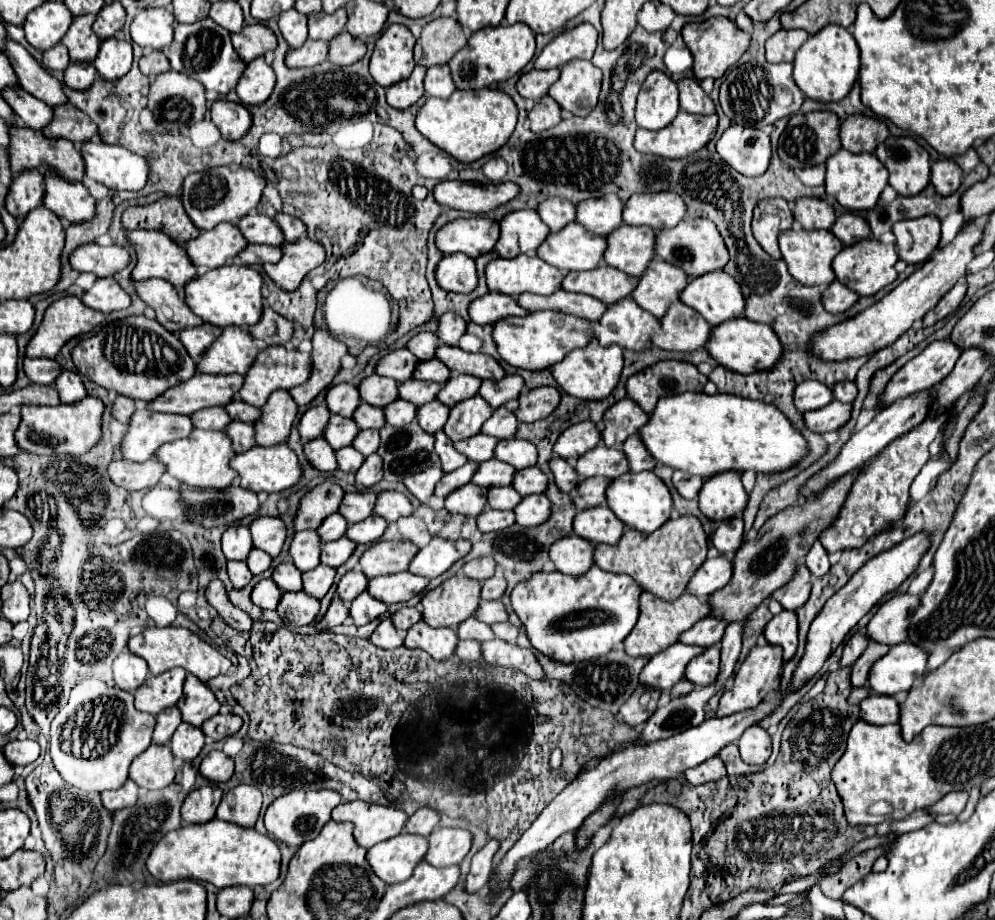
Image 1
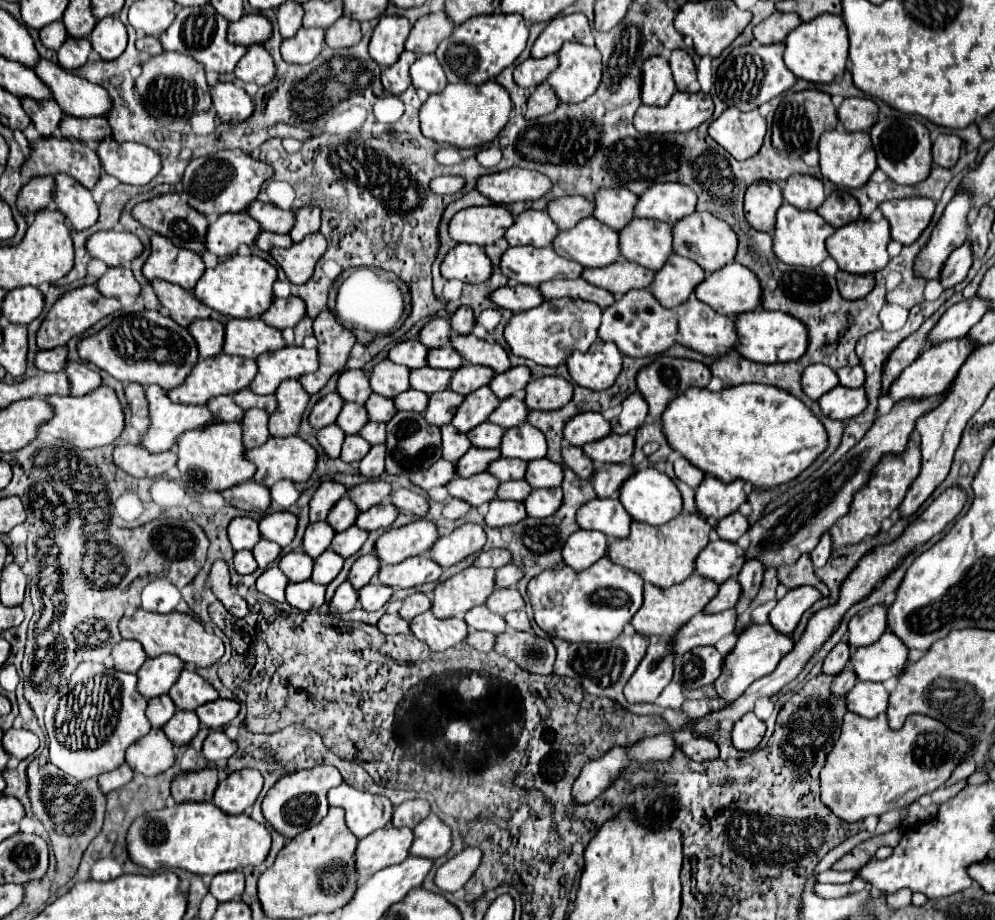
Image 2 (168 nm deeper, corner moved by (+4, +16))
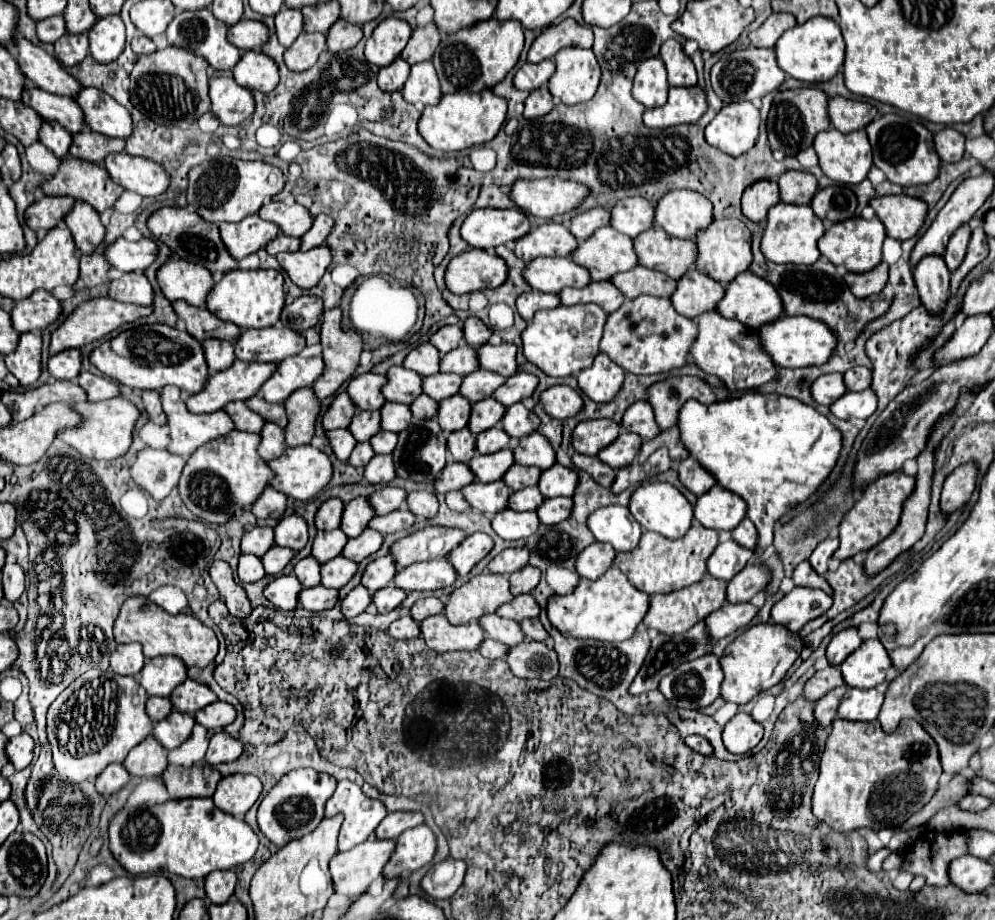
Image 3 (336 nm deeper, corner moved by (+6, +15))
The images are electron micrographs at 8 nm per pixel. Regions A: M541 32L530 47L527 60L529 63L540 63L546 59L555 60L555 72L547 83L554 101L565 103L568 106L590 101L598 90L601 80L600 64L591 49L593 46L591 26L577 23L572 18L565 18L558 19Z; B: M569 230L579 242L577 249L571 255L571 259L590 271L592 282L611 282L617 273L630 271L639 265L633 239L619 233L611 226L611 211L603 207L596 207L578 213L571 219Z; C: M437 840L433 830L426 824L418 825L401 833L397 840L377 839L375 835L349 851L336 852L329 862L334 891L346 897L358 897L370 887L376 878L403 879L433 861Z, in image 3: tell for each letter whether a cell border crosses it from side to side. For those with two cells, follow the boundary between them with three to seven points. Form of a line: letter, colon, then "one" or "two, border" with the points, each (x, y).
A: two, border (590, 48), (566, 46), (553, 57), (554, 59)
B: two, border (610, 226), (601, 226), (579, 243)
C: two, border (396, 840), (389, 859), (382, 868), (383, 875)

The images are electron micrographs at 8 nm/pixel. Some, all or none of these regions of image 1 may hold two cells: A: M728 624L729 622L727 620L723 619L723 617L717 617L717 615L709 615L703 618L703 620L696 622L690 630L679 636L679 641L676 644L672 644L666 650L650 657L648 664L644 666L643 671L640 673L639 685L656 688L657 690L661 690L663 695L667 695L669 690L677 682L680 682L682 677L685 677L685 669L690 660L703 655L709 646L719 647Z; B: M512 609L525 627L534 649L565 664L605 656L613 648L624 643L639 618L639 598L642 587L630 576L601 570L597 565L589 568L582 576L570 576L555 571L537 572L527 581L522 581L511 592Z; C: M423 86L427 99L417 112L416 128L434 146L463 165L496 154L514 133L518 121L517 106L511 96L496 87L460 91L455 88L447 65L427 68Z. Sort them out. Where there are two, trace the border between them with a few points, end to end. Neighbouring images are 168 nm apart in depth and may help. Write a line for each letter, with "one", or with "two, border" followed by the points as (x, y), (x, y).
A: two, border (679, 641), (690, 644), (702, 644), (706, 647)
B: one
C: two, border (456, 88), (445, 99), (437, 96), (427, 97)

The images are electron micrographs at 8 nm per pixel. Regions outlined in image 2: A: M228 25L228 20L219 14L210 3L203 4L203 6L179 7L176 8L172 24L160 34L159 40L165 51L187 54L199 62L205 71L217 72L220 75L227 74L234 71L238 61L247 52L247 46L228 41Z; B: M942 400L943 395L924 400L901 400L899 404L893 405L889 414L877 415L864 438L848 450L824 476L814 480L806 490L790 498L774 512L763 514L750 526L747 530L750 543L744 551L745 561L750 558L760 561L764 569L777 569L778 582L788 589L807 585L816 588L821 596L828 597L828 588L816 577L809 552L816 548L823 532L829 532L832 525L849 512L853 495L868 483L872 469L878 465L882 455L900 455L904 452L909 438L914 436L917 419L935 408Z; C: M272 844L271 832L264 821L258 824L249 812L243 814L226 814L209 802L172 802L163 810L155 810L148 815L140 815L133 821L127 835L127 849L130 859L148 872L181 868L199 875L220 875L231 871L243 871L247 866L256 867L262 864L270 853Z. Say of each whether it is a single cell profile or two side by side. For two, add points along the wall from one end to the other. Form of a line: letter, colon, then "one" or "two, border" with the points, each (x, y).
A: one
B: two, border (808, 553), (805, 552), (791, 565), (783, 565), (777, 569)
C: one

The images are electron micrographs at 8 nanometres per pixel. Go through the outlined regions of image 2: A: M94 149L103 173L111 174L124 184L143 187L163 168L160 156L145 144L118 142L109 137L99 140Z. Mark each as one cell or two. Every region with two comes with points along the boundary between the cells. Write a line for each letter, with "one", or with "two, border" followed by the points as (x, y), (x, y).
A: one

